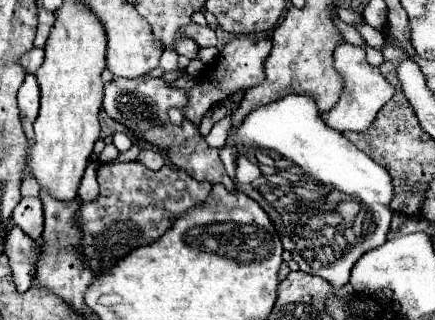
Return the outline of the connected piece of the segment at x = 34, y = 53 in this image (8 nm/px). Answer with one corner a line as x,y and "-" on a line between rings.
34,47
34,49
30,49
20,61
22,61
22,65
24,65
24,69
26,69
28,73
36,73
38,67
42,65
42,61
44,61
44,49

